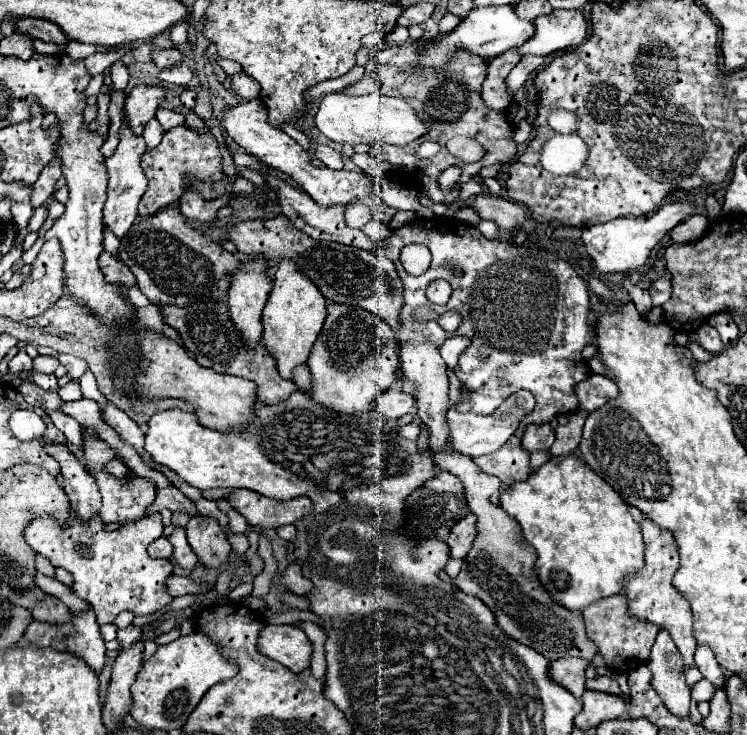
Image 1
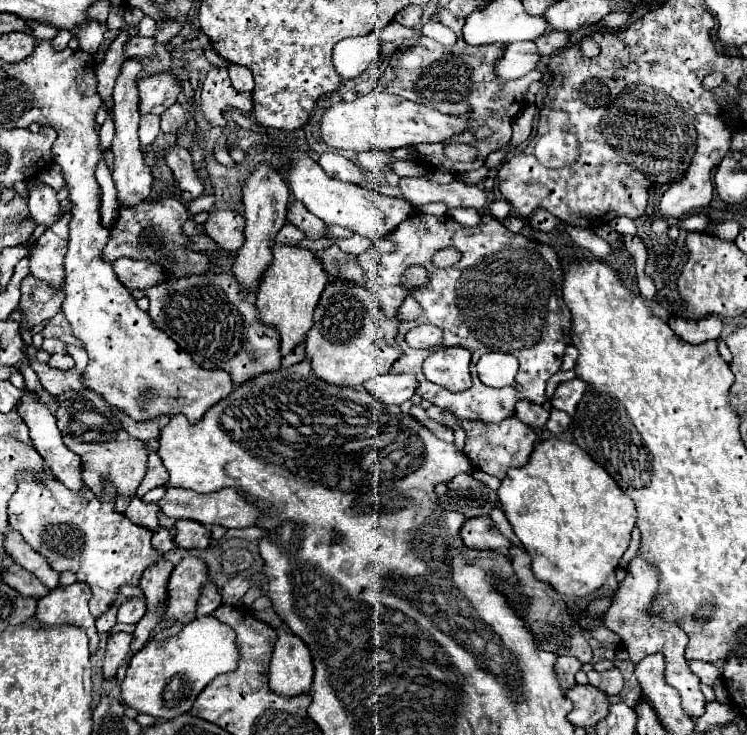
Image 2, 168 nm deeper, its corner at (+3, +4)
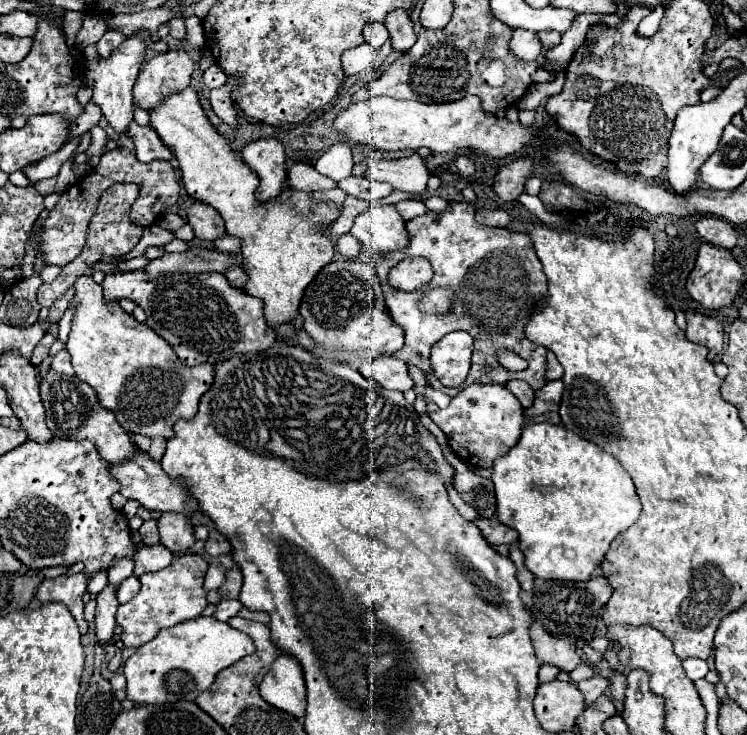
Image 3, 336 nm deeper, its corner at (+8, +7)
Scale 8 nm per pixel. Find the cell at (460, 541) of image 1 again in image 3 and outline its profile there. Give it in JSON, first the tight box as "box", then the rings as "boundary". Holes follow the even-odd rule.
{"box":[476,519,518,547],"boundary":[[[478,519],[476,521],[476,527],[480,529],[480,533],[482,533],[482,537],[488,541],[488,545],[492,545],[492,547],[498,547],[498,545],[502,545],[502,543],[506,543],[506,545],[512,545],[512,543],[516,543],[518,541],[518,535],[516,535],[516,529],[512,529],[512,527],[506,527],[506,525],[502,525],[500,521],[496,521],[496,519]]]}

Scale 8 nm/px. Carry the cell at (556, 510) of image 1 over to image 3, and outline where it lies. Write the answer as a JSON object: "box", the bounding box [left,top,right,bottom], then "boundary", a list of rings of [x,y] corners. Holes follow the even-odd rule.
{"box":[492,421,642,579],"boundary":[[[548,421],[522,427],[516,447],[494,459],[492,481],[498,499],[496,517],[500,523],[518,531],[518,545],[524,553],[524,563],[540,579],[590,579],[600,559],[604,559],[612,539],[630,527],[642,511],[630,473],[624,471],[612,455],[582,435],[578,437],[574,431],[568,431],[564,425],[552,425]]]}

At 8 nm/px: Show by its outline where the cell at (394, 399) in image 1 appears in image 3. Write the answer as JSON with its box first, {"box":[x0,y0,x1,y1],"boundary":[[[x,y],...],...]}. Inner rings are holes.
{"box":[360,357,414,391],"boundary":[[[378,357],[378,359],[364,361],[360,371],[364,377],[380,383],[386,389],[406,391],[414,387],[414,381],[408,377],[406,363],[400,363],[400,359],[394,357]]]}

